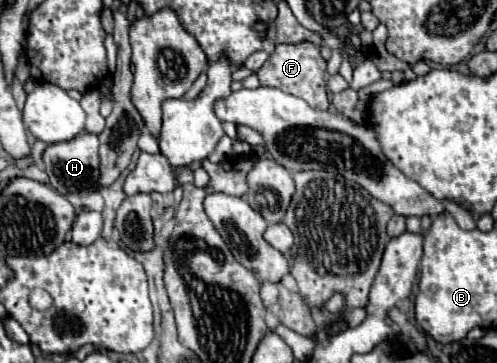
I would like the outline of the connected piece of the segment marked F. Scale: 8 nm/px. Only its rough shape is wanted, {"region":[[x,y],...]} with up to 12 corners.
{"region":[[310,42],[278,44],[262,86],[328,108],[324,58]]}

